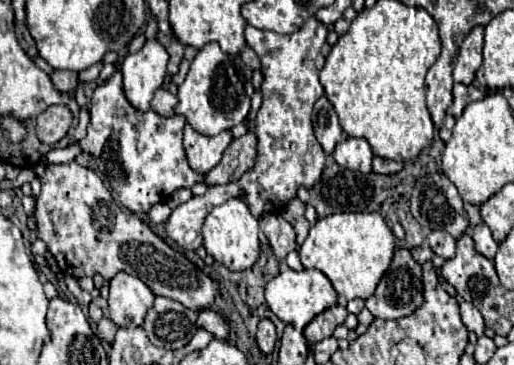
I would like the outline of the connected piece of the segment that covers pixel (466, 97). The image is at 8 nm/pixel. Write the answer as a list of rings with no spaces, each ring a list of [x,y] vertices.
[[[456,83],[452,89],[453,103],[448,109],[448,113],[455,118],[459,117],[465,107],[472,101],[480,101],[484,97],[482,91],[478,91],[474,85],[460,85]]]

